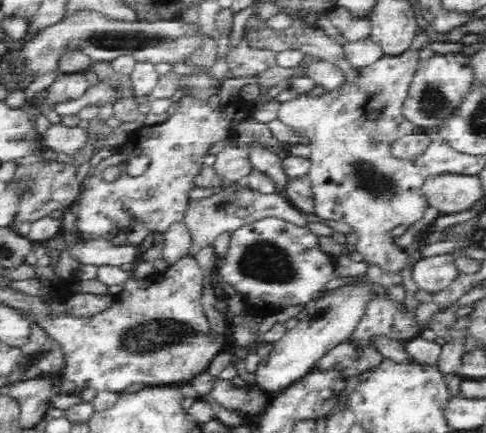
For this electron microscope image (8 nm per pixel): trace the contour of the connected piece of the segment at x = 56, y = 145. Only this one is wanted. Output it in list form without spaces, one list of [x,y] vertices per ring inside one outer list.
[[[55,120],[47,129],[44,145],[52,151],[71,155],[74,158],[86,149],[86,141],[88,141],[86,130],[78,126],[66,128]]]

